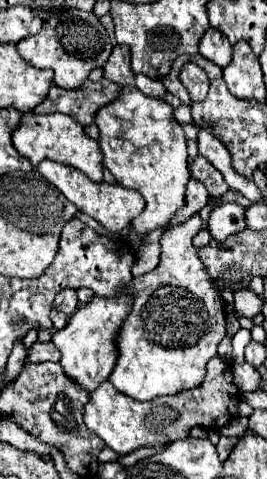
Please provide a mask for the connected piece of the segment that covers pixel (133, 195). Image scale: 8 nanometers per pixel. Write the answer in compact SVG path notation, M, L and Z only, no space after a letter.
M42 161L38 165L38 171L52 185L56 185L56 189L60 189L62 195L78 207L78 211L82 211L82 213L90 215L92 219L96 219L110 233L118 233L118 231L126 229L132 223L132 219L144 209L144 199L138 191L126 189L126 187L120 187L120 185L108 185L106 181L94 183L94 181L86 179L80 171L76 171L68 165L62 165L62 163L56 163L56 161Z

